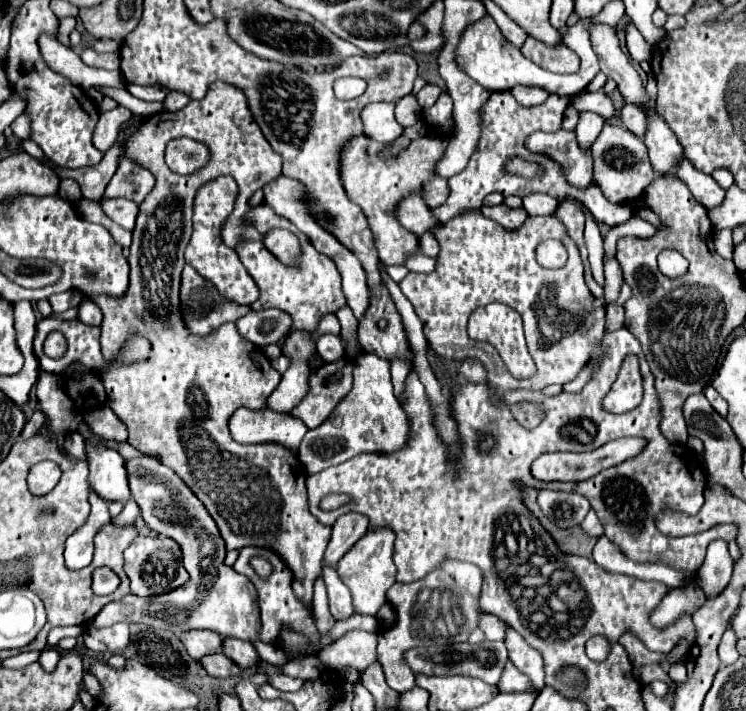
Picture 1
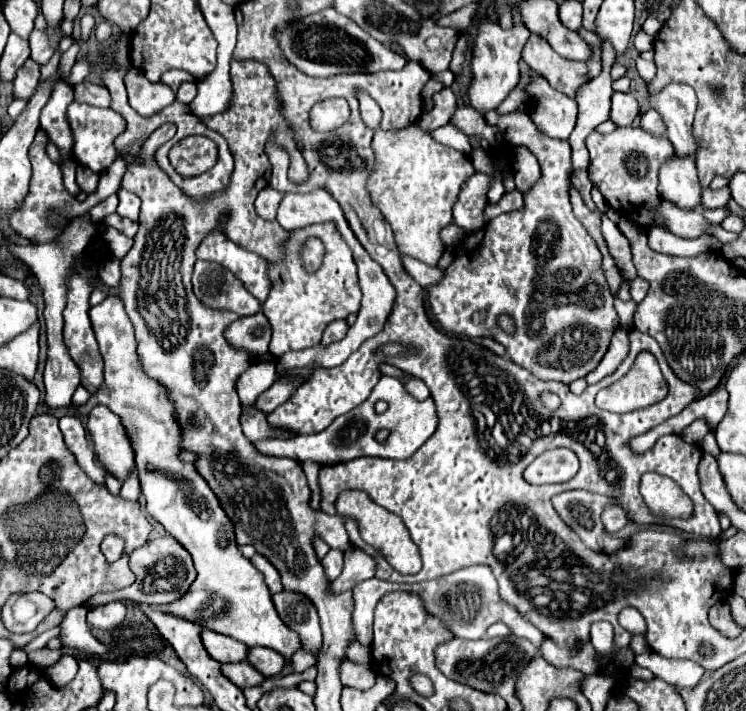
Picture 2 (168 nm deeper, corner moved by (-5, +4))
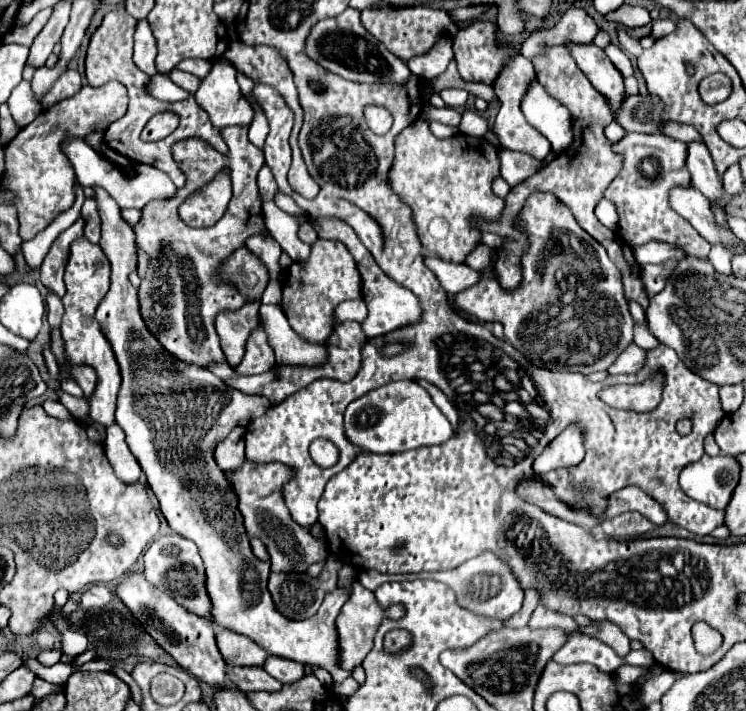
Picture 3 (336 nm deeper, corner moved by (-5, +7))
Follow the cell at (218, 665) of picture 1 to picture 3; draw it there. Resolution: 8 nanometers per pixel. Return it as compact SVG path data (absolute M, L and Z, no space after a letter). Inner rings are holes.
M238 667L228 669L228 679L242 691L278 691L282 689L282 683L268 675L264 667Z

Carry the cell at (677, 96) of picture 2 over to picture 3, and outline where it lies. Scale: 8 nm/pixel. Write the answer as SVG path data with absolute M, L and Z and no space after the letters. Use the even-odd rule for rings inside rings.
M688 143L688 171L692 175L692 187L708 197L710 205L718 205L726 211L730 195L722 189L722 179L716 173L710 151L704 143Z

